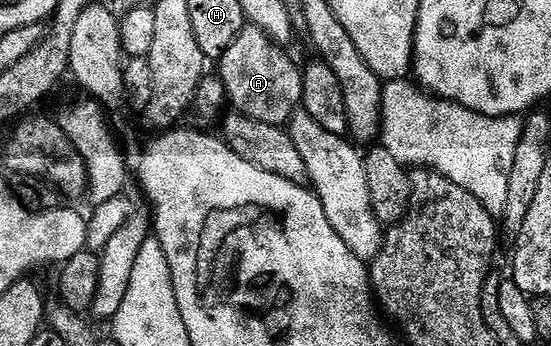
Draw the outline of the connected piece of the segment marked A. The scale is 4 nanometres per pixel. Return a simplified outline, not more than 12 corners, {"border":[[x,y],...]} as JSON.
{"border":[[260,27],[217,61],[236,112],[290,124],[303,72]]}

